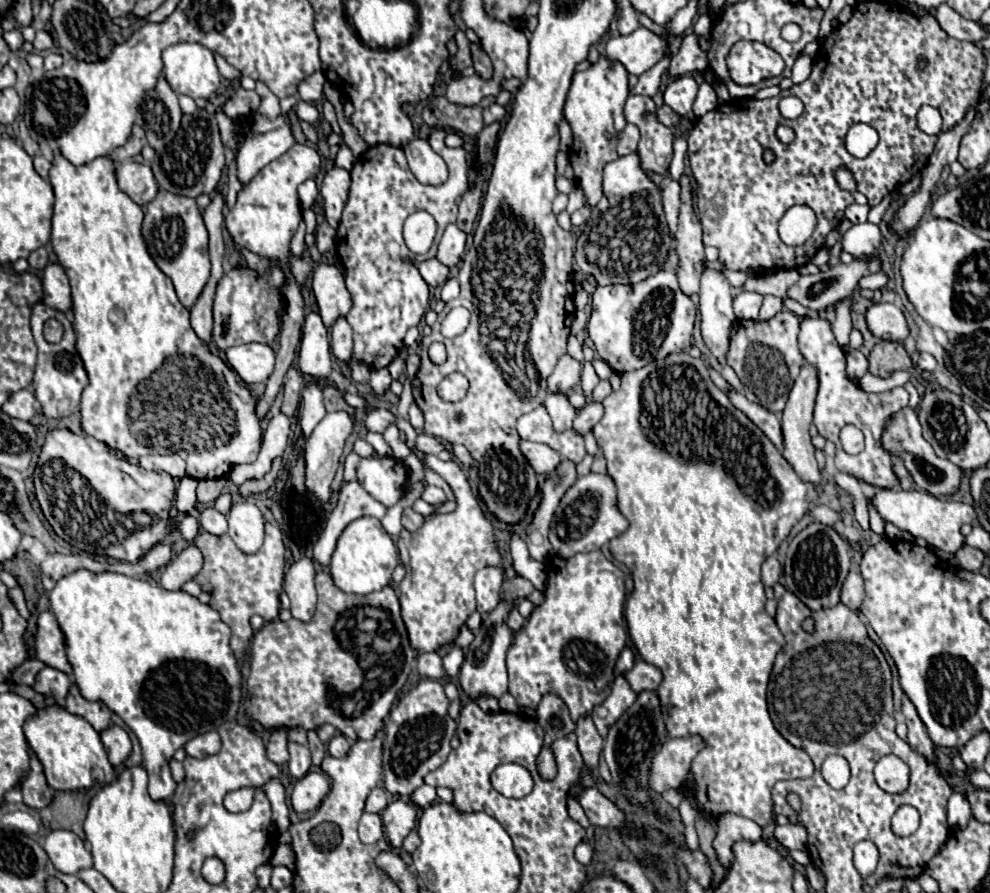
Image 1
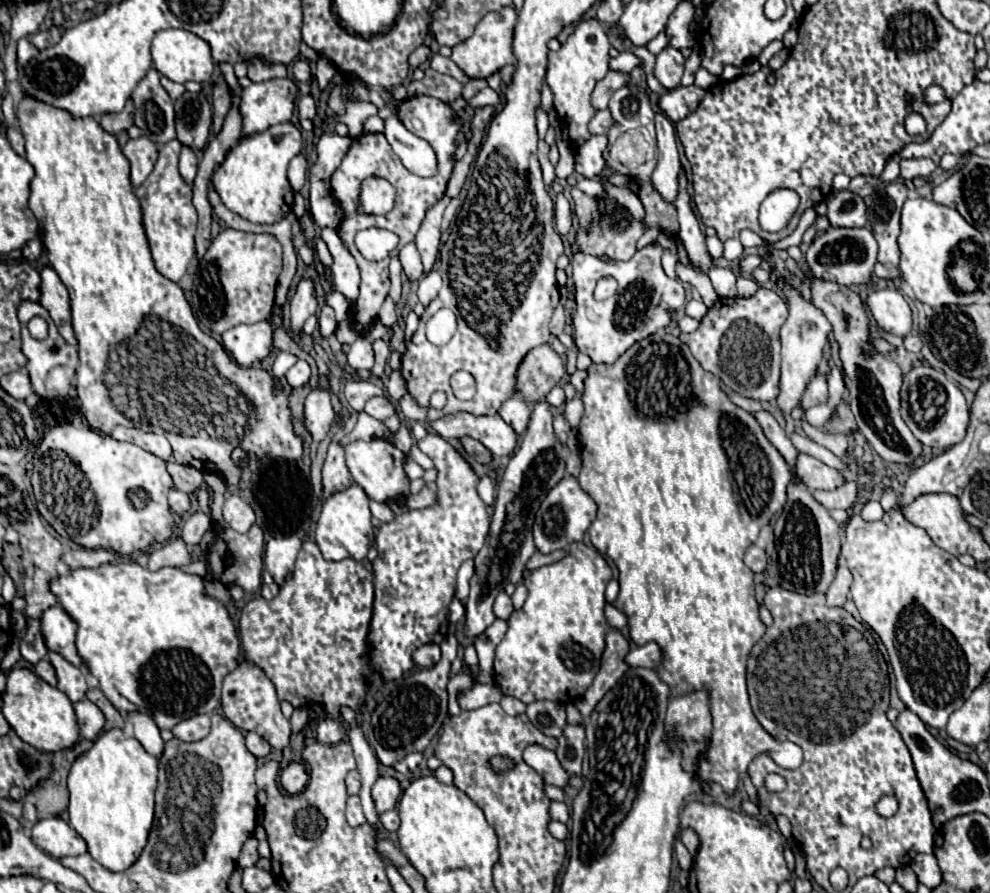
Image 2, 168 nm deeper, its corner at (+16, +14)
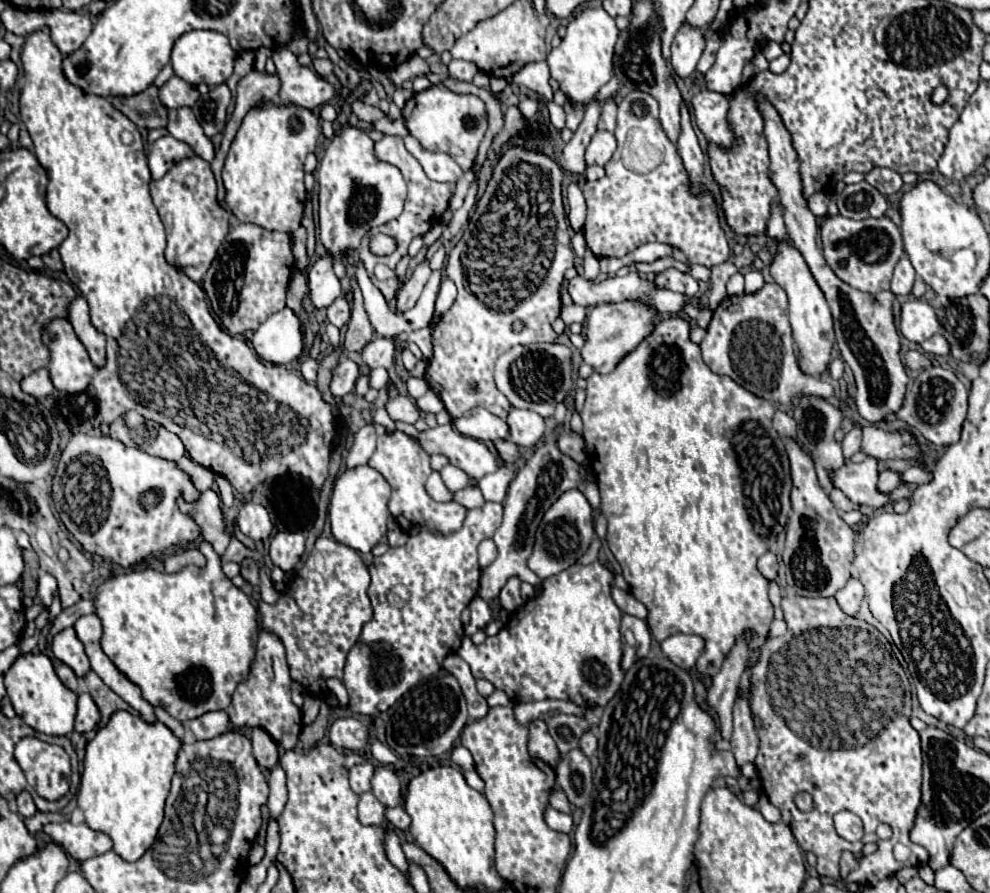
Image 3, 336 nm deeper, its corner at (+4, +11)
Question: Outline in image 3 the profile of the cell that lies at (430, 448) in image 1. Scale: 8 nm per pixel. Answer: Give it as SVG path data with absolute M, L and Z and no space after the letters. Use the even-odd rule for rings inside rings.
M476 407L468 413L464 413L464 417L458 419L458 431L466 437L474 437L480 441L498 441L498 439L506 439L508 437L508 425L506 421L502 421L500 417L492 415L490 411Z

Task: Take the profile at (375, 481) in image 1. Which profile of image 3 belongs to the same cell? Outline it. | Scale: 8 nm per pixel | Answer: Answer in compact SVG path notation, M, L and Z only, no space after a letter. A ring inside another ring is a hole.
M392 431L386 435L378 437L378 447L374 451L374 455L368 461L370 467L374 467L376 471L380 471L386 481L392 487L392 499L388 503L390 513L396 517L396 521L400 523L400 527L406 533L416 533L414 529L432 529L436 533L454 533L462 527L464 519L466 519L466 511L462 505L456 505L456 501L448 501L448 503L438 503L434 501L426 489L424 483L428 479L428 475L432 473L430 469L430 455L424 453L424 449L420 447L420 443L414 437L408 437L400 431Z

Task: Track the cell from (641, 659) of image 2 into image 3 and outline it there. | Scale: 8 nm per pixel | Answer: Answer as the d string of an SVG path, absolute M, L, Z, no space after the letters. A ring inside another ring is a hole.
M672 635L662 641L662 653L678 667L694 669L700 653L704 651L704 639L700 635Z

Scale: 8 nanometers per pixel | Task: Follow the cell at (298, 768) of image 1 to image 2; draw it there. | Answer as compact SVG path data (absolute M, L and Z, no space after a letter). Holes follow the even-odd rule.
M242 662L234 672L224 678L222 686L222 710L224 716L238 728L238 730L254 730L262 738L270 742L274 750L282 750L290 744L290 722L280 712L280 702L276 698L276 690L272 682L264 676L262 670L252 666L250 662Z

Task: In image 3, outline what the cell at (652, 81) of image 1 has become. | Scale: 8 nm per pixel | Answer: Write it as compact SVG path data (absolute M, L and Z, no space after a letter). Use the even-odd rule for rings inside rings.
M596 101L596 103L588 105L580 127L576 129L574 137L566 143L566 147L564 147L564 151L558 159L558 165L562 169L566 169L570 173L576 173L576 175L586 171L584 151L586 151L592 135L596 133L596 123L598 123L598 117L600 117L600 109L602 109L602 101Z

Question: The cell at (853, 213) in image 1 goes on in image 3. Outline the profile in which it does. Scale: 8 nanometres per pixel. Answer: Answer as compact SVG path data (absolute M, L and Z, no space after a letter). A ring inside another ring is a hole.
M876 167L866 175L866 181L870 185L874 185L882 195L892 195L902 189L902 177L892 169Z

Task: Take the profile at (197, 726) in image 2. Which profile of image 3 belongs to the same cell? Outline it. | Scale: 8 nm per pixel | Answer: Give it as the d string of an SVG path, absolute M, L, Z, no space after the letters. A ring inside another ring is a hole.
M212 711L212 713L204 713L192 719L190 729L194 731L196 739L212 739L230 729L230 719L226 711Z

